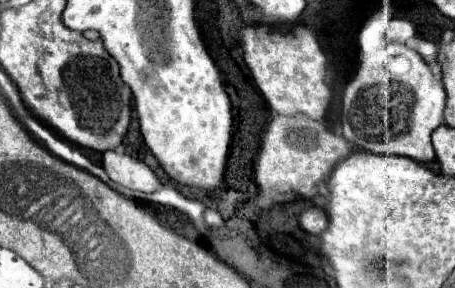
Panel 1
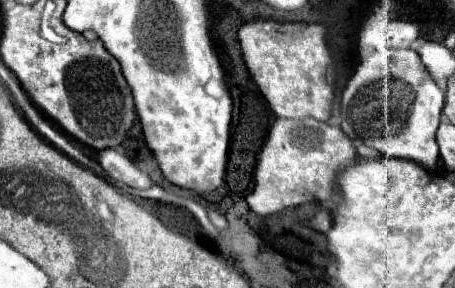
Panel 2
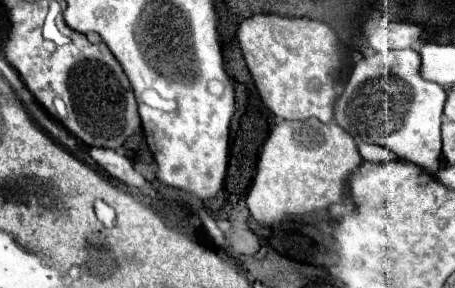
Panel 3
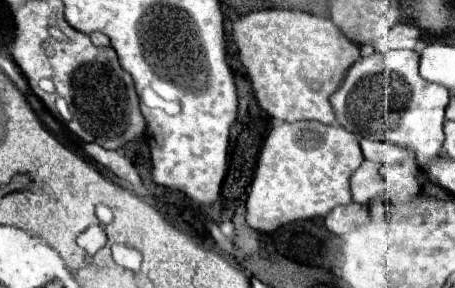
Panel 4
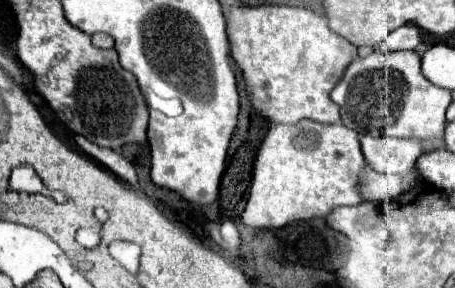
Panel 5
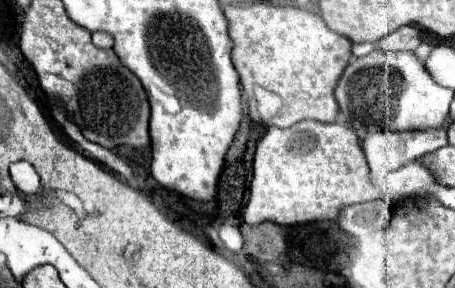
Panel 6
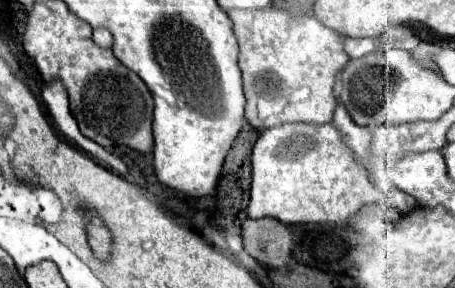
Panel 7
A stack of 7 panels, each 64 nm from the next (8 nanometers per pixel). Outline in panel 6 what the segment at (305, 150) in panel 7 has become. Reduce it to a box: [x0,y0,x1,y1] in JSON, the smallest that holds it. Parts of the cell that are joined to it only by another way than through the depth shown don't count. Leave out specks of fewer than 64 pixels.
[244,120,376,226]

